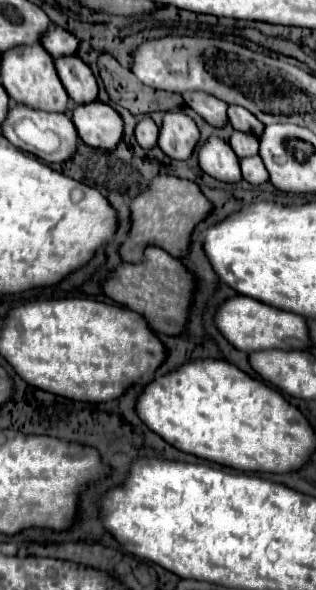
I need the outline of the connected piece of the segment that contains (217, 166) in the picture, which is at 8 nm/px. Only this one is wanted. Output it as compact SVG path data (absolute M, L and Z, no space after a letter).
M216 136L208 138L206 144L200 148L198 160L200 160L200 168L220 182L242 180L238 156L234 156L234 150L222 138L216 138Z

